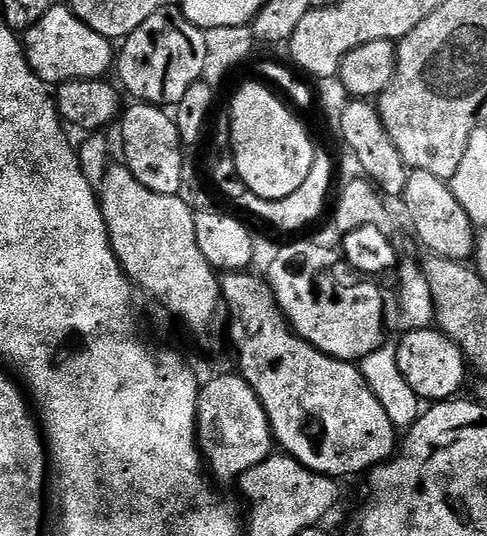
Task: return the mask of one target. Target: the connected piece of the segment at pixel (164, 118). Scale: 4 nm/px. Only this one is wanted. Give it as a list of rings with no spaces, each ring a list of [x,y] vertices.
[[[132,102],[123,109],[118,121],[120,128],[120,144],[124,147],[122,163],[125,168],[146,186],[146,190],[154,190],[154,194],[178,196],[182,186],[182,168],[186,159],[184,143],[180,141],[178,126],[171,115],[168,116],[163,107],[154,104]]]

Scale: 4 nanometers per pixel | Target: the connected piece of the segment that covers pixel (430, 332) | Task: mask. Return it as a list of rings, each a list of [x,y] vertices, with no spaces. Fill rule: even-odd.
[[[435,327],[403,333],[400,348],[395,349],[398,369],[424,402],[451,400],[461,395],[460,387],[468,380],[470,361],[463,348],[452,337]]]

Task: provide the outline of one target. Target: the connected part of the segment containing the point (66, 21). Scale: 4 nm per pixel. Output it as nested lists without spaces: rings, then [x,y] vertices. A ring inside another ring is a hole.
[[[53,3],[36,25],[23,33],[22,43],[28,64],[38,78],[49,86],[59,86],[71,80],[98,80],[107,77],[114,68],[114,44],[90,30],[72,13],[67,3]]]

